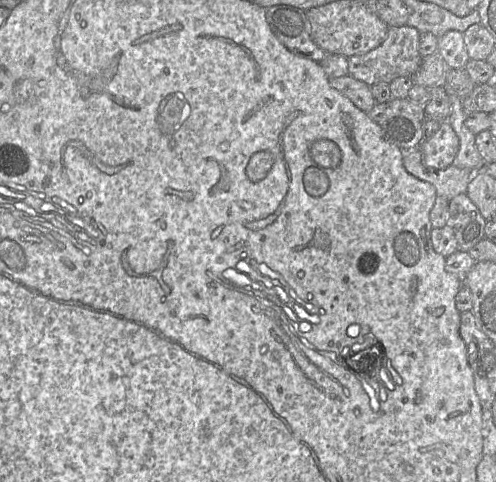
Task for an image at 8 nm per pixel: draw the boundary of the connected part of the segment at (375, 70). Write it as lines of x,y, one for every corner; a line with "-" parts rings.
407,25
389,28
381,45
365,54
348,58
348,75
370,87
377,83
390,84
399,77
413,77
423,59
419,52
420,35
417,29

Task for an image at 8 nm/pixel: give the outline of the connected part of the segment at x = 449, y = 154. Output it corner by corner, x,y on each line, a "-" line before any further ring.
442,121
437,132
423,140
419,150
427,167
445,169
453,165
459,150
459,138
450,123

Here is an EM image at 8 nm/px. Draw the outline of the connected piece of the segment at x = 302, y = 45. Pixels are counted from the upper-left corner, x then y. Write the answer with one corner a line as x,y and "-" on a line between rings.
274,5
264,9
270,29
288,50
316,62
325,58
327,53
311,38
306,11
290,5

